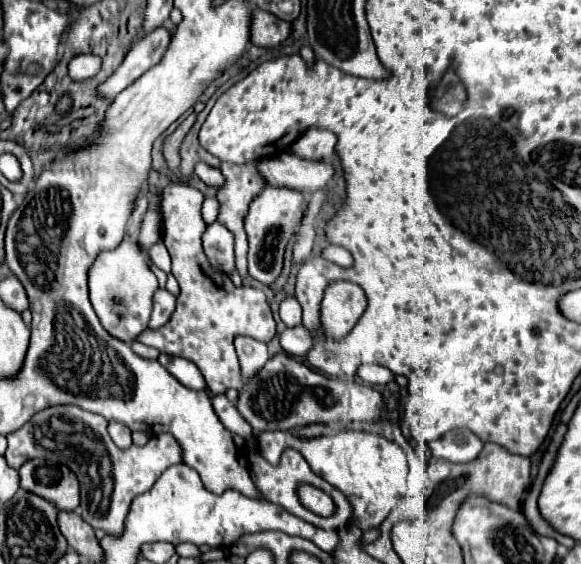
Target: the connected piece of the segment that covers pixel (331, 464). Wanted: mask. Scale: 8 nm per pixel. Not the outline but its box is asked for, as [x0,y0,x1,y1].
[257,430,407,530]

